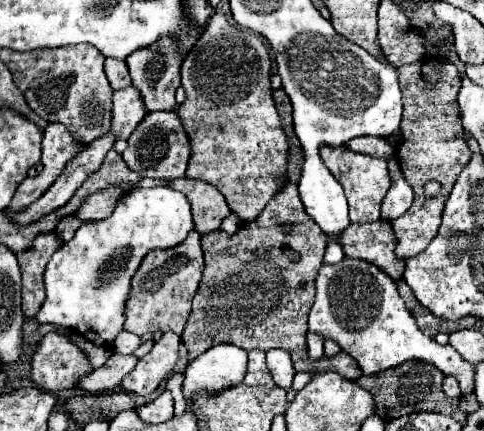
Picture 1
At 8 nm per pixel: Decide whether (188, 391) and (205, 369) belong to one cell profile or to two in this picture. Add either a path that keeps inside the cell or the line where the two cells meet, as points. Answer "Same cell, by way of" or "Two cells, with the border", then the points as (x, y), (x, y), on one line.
Same cell, by way of (191, 378)

